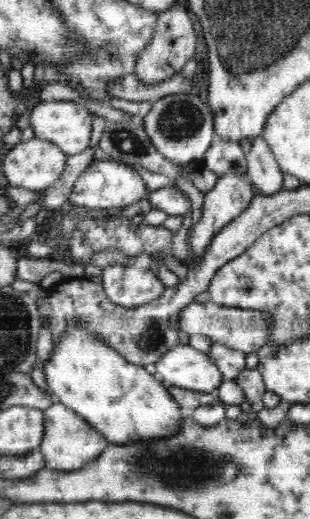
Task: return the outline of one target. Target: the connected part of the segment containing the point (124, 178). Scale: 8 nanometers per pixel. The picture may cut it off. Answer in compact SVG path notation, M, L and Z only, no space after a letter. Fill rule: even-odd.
M91 160L76 178L69 201L77 206L108 209L111 207L131 206L142 199L148 199L150 191L144 179L128 164L116 160Z

